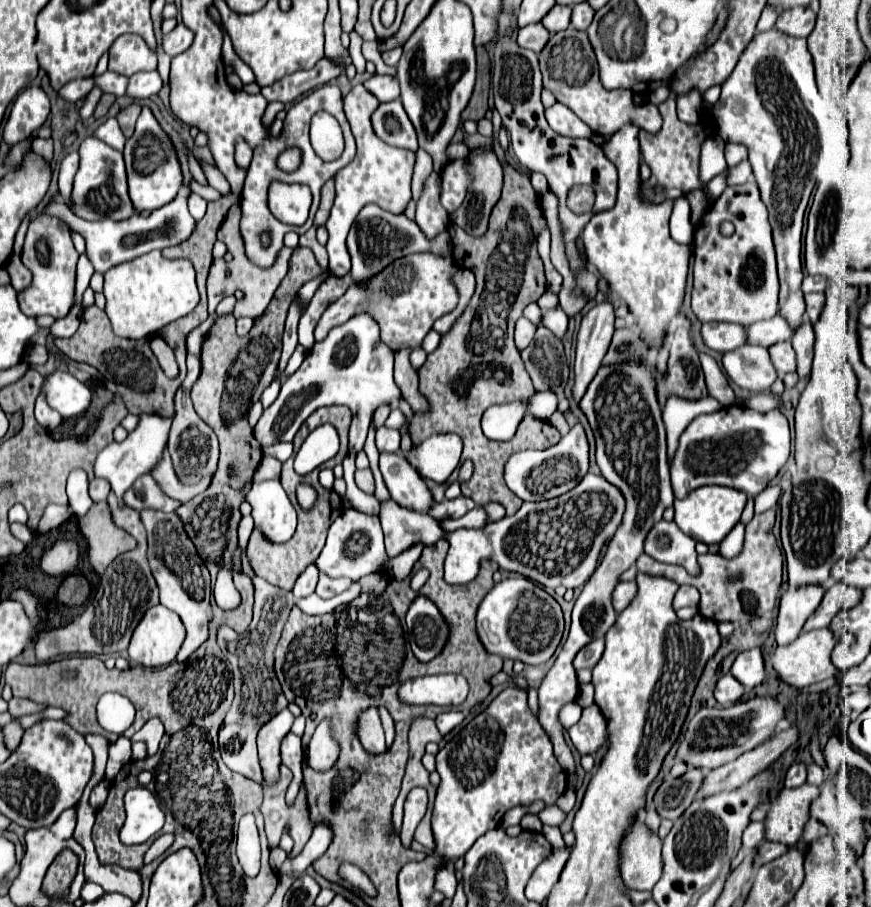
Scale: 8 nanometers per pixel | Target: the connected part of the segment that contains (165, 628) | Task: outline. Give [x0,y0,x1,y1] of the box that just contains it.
[128,605,184,667]

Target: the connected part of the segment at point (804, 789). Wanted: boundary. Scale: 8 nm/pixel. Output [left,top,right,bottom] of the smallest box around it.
[764,783,818,847]

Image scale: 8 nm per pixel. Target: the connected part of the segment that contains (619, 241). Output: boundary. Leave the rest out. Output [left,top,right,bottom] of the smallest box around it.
[582,127,690,349]

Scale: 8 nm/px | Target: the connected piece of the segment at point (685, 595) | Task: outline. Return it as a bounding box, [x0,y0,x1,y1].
[674,585,698,609]

